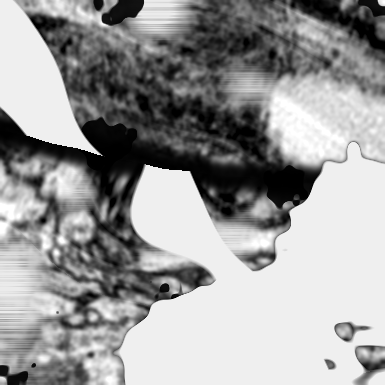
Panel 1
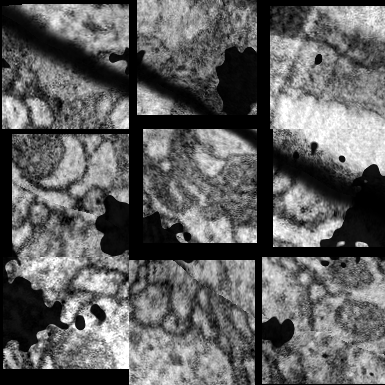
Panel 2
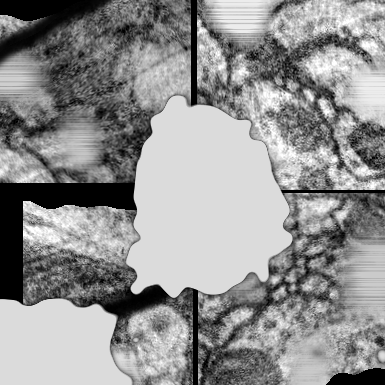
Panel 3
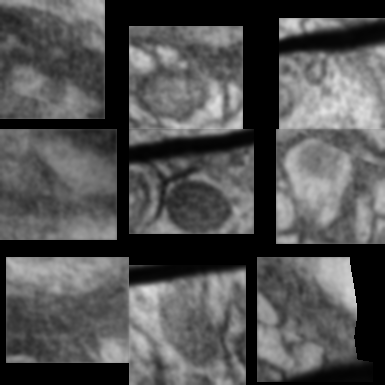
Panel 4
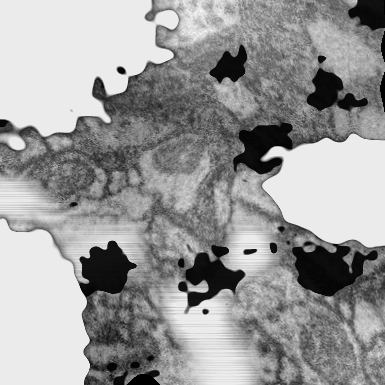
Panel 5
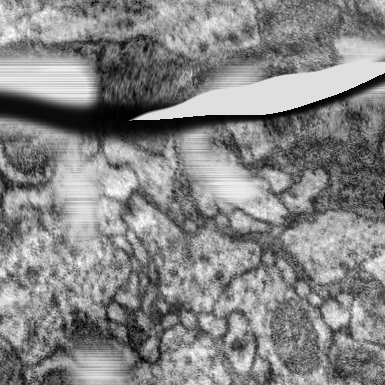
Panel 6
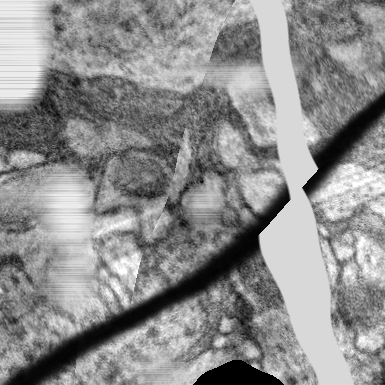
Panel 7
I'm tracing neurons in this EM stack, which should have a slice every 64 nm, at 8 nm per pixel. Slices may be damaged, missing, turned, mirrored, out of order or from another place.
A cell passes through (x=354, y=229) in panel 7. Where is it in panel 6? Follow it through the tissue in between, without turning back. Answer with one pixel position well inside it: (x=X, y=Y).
(x=362, y=327)

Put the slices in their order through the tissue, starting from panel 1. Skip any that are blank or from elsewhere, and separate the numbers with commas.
1, 2, 3, 4, 5, 6, 7

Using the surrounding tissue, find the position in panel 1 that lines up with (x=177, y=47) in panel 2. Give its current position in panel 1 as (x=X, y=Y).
(x=209, y=51)

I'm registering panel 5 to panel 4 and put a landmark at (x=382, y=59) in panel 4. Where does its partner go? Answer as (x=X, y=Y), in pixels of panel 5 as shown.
(x=250, y=335)

